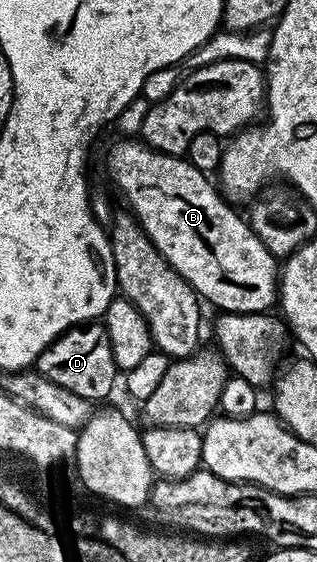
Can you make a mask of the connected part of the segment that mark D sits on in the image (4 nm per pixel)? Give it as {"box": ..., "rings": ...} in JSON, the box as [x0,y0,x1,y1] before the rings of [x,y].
{"box":[37,322,117,401],"rings":[[[106,322],[80,323],[77,327],[70,327],[64,335],[58,335],[39,355],[37,370],[49,381],[61,385],[61,389],[77,393],[77,397],[92,401],[105,398],[114,389],[117,376]]]}

